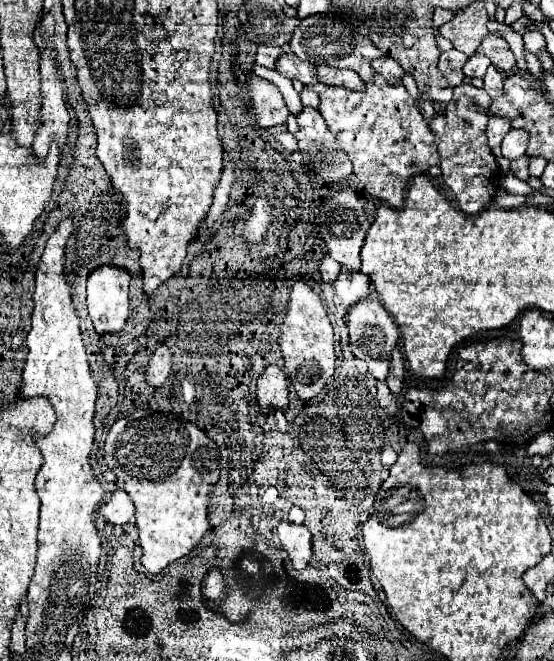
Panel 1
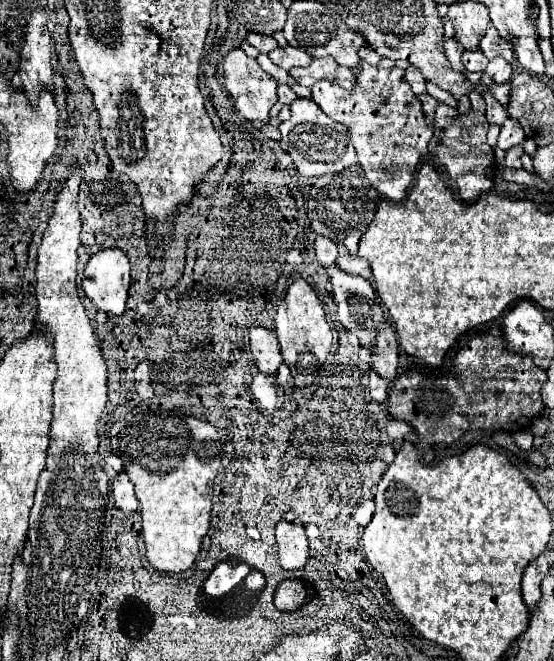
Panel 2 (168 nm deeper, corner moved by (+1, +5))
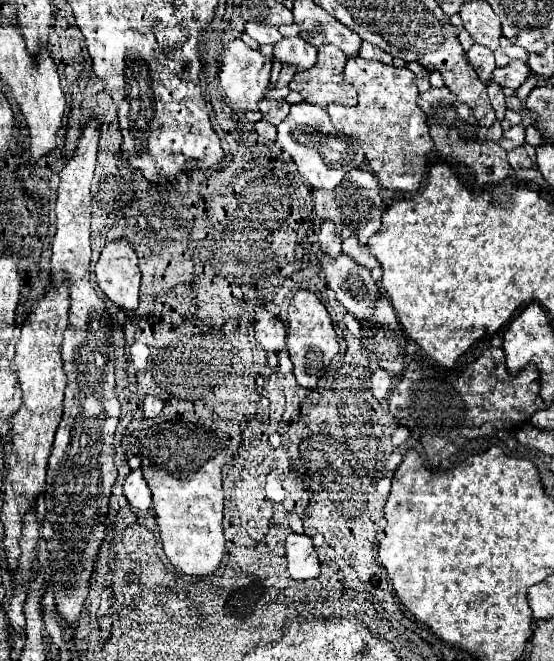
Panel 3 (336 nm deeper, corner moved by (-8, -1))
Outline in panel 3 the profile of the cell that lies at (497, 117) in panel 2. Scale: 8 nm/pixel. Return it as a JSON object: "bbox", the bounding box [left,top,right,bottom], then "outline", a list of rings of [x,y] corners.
{"bbox":[486,81,506,119],"outline":[[[488,81],[486,87],[488,87],[490,103],[492,103],[494,111],[496,111],[496,119],[504,119],[504,113],[506,113],[506,107],[504,107],[504,91],[494,81]]]}

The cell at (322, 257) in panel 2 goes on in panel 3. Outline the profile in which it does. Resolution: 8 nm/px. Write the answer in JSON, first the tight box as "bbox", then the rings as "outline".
{"bbox":[318,221,342,257],"outline":[[[324,221],[320,235],[318,235],[318,243],[324,251],[328,251],[330,257],[336,257],[342,253],[342,239],[336,235],[336,227],[332,221]]]}

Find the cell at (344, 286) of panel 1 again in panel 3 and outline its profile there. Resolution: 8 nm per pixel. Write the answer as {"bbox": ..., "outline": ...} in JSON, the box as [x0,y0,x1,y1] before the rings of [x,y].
{"bbox":[342,235,378,269],"outline":[[[350,235],[348,239],[344,239],[344,241],[342,241],[342,251],[344,251],[344,253],[348,253],[348,257],[352,257],[352,259],[360,261],[360,265],[364,265],[364,267],[368,267],[368,269],[374,269],[374,267],[378,265],[378,261],[370,255],[368,247],[366,247],[366,245],[362,245],[362,243],[358,241],[358,237],[356,237],[356,235]]]}

